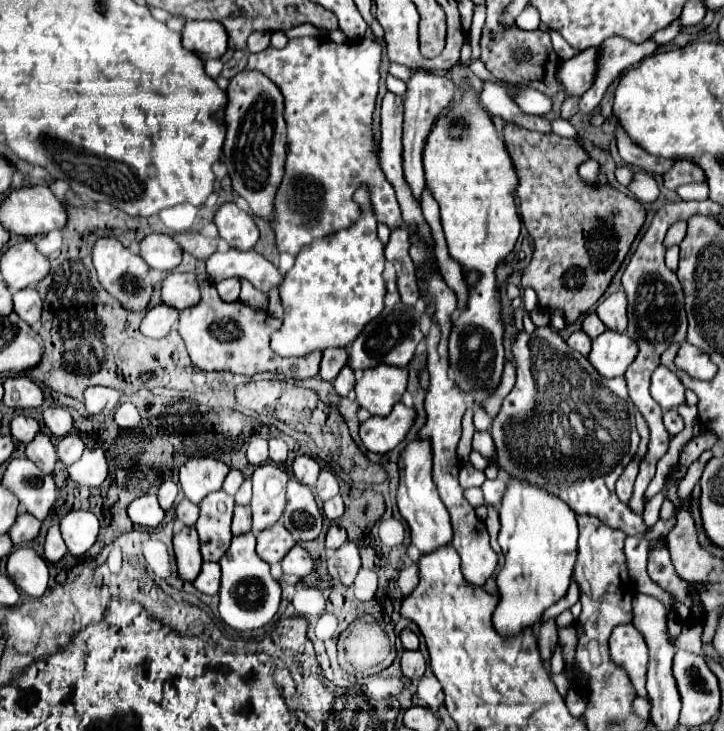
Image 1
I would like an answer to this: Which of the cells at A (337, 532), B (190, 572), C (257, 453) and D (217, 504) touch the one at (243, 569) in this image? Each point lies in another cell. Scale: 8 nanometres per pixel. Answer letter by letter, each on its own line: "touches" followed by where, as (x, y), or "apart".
A: apart
B: apart
C: apart
D: touches (227, 549)

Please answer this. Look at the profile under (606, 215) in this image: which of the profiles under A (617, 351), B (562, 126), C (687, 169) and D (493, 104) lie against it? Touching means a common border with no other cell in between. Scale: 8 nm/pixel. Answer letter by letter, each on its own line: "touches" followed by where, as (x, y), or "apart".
A: apart
B: touches (563, 136)
C: apart
D: touches (528, 128)

